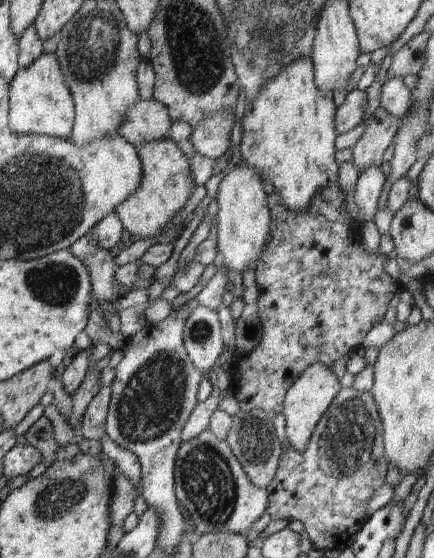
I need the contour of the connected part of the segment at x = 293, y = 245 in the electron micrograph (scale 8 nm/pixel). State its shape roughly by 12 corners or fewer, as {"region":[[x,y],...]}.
{"region":[[333,185],[267,197],[262,339],[236,359],[241,412],[282,413],[384,321],[398,283]]}

